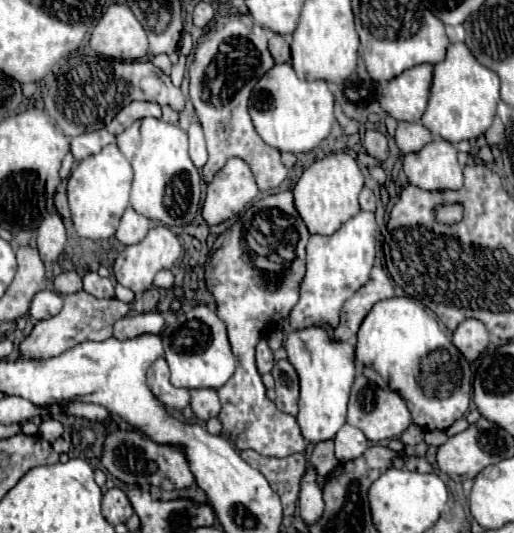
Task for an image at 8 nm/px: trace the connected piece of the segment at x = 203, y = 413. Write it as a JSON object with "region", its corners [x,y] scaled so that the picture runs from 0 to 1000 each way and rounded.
{"region":[[[375,730],[372,734],[372,767],[391,790],[422,782],[426,771],[430,771],[430,752],[426,752],[422,734],[414,734],[414,730]]]}

